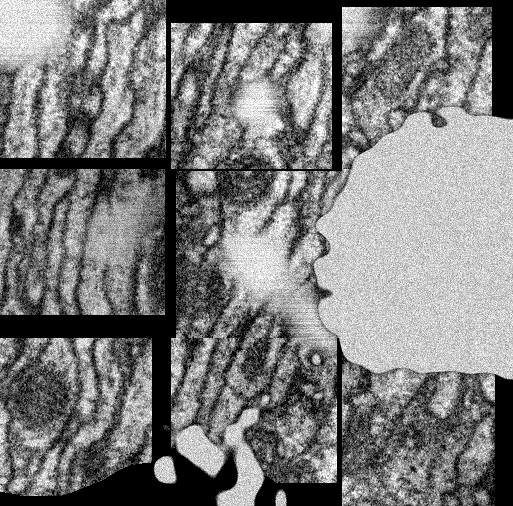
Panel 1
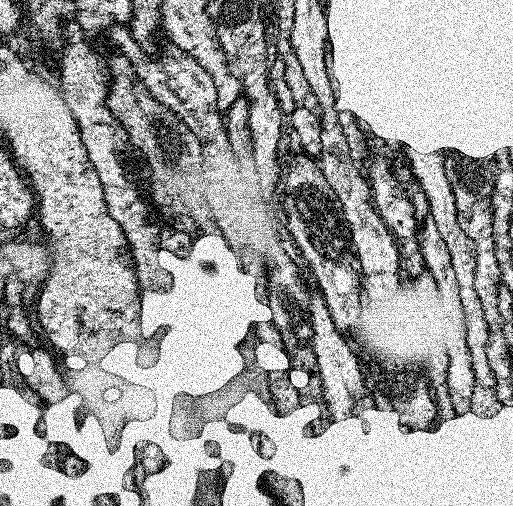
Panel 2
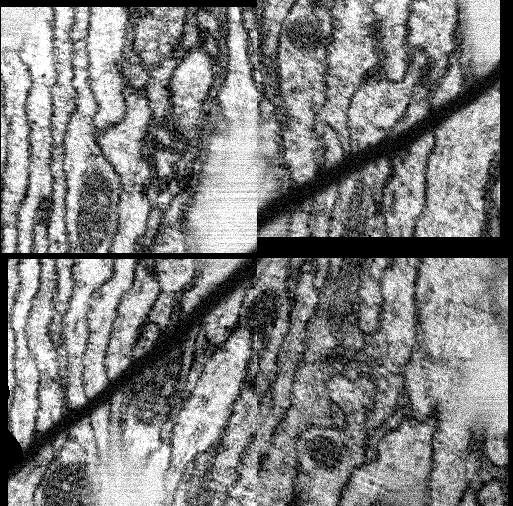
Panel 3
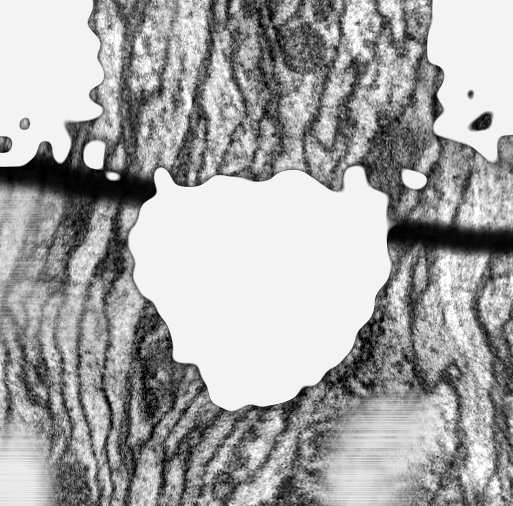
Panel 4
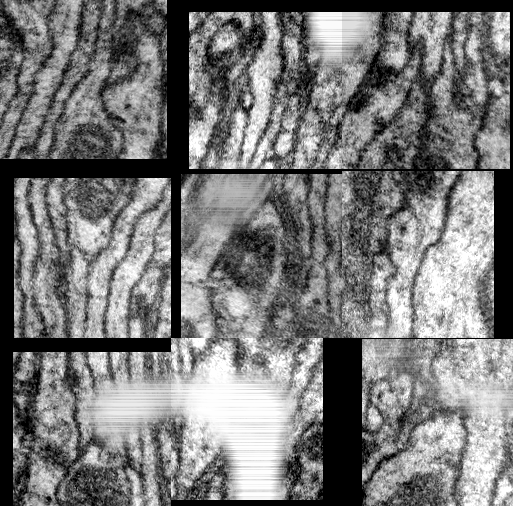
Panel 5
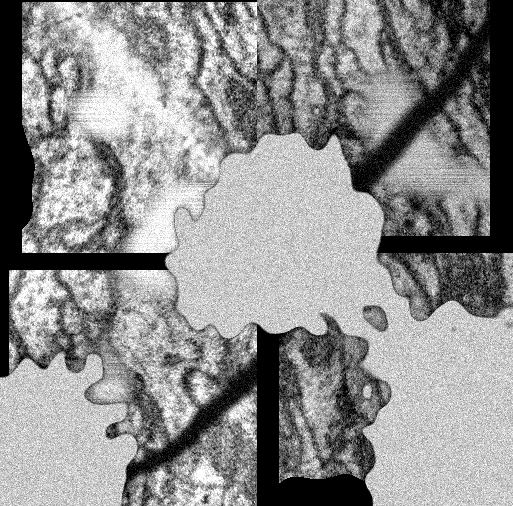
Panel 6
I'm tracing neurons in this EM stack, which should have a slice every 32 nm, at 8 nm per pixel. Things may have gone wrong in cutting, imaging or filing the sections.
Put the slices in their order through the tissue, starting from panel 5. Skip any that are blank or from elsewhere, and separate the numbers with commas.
5, 3, 2, 6, 4, 1

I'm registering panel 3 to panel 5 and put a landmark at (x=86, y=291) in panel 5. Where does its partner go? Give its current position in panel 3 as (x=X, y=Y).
(x=84, y=326)

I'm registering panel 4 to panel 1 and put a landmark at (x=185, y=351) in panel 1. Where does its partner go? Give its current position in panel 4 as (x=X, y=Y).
(x=166, y=453)

